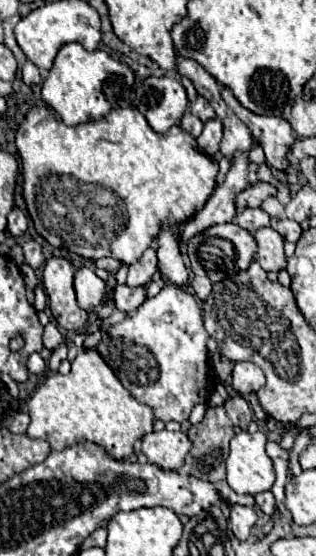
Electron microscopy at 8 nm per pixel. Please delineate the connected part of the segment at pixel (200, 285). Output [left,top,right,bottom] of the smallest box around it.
[192,277,212,301]

